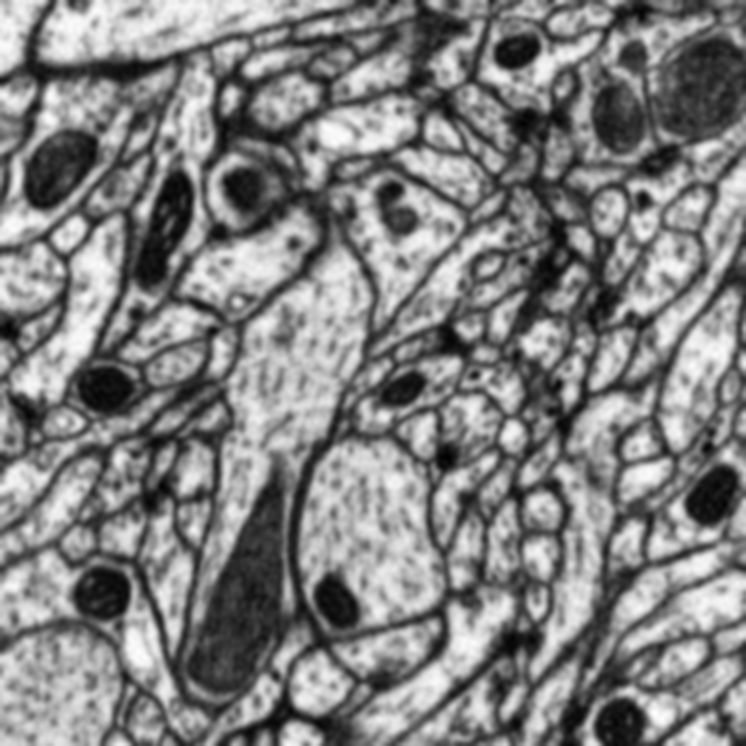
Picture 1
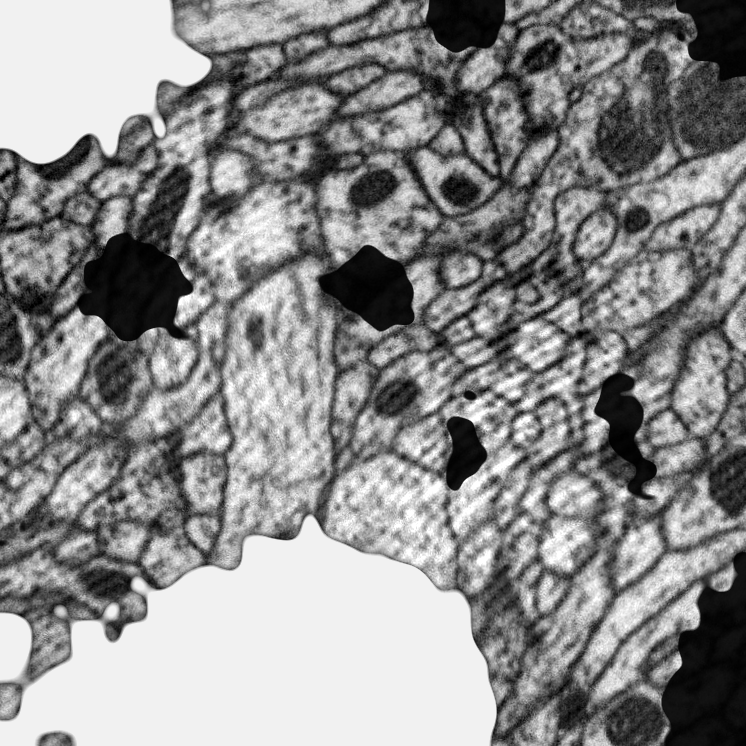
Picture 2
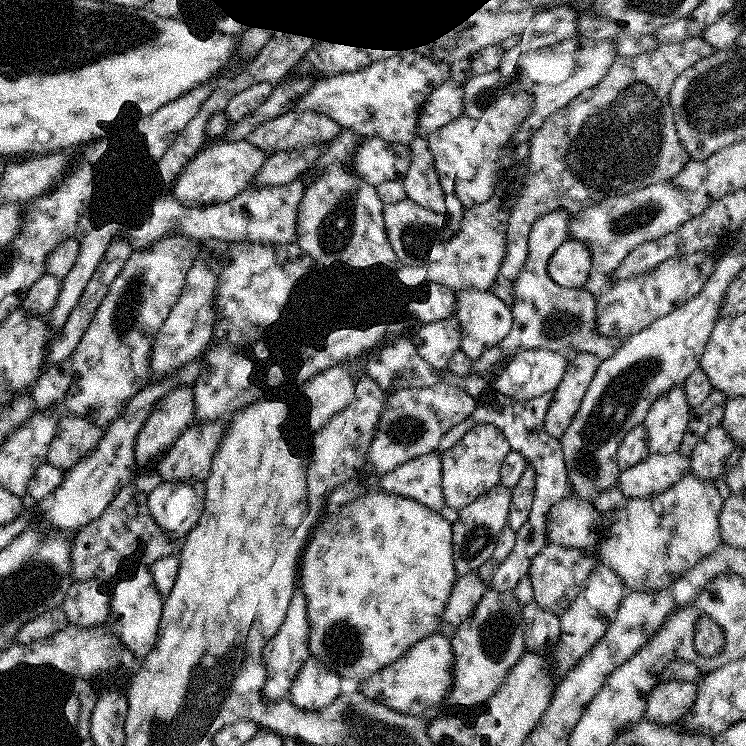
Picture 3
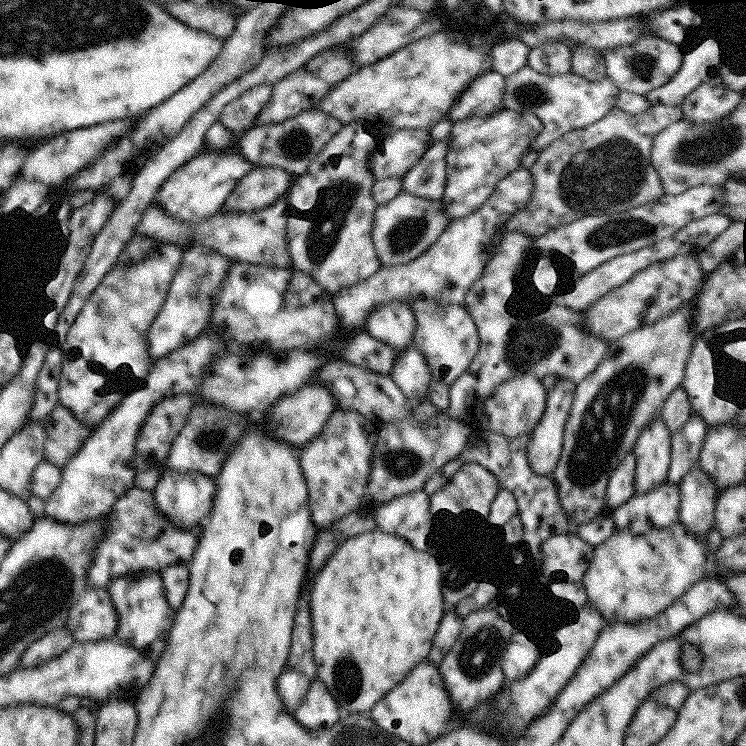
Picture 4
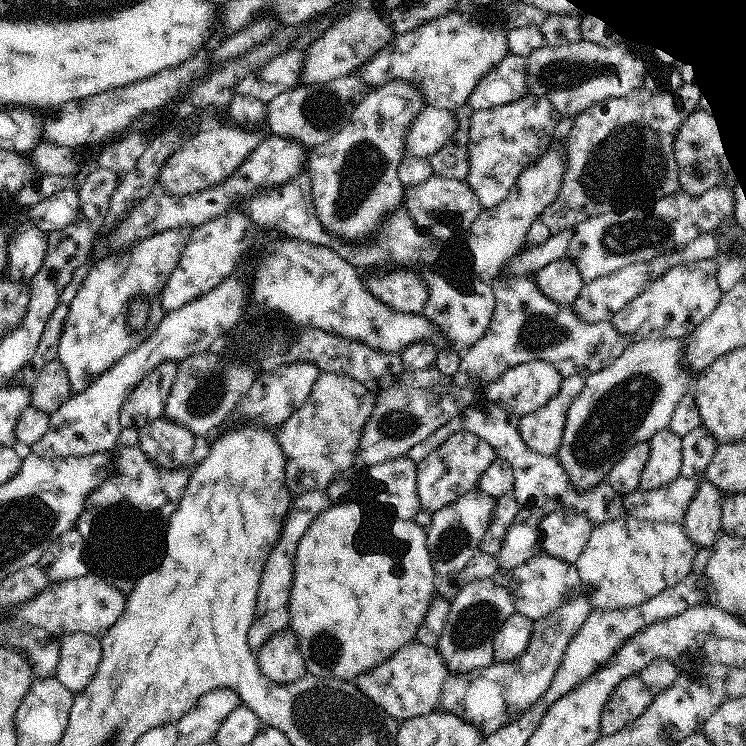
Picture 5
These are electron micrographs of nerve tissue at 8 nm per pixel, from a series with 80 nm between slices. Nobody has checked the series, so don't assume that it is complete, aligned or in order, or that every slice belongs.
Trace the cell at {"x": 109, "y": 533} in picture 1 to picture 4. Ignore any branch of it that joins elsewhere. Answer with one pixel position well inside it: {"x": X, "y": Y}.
{"x": 94, "y": 618}

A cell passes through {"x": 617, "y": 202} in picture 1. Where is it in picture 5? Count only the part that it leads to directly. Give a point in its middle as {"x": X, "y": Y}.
{"x": 560, "y": 281}

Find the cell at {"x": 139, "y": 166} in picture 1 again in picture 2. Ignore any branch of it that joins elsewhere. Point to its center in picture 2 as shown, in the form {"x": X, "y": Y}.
{"x": 121, "y": 181}

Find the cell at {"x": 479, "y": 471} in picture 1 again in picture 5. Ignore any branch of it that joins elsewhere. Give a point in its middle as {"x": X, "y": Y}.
{"x": 454, "y": 538}

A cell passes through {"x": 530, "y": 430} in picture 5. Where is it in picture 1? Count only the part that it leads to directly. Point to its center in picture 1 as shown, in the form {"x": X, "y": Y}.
{"x": 615, "y": 350}

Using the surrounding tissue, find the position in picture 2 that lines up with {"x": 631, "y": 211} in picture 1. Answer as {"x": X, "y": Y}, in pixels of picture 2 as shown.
{"x": 621, "y": 226}

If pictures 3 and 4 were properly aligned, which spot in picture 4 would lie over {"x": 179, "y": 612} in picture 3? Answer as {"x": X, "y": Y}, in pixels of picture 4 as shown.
{"x": 191, "y": 621}

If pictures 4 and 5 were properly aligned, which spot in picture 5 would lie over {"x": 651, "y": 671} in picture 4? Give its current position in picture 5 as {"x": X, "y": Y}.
{"x": 630, "y": 652}

